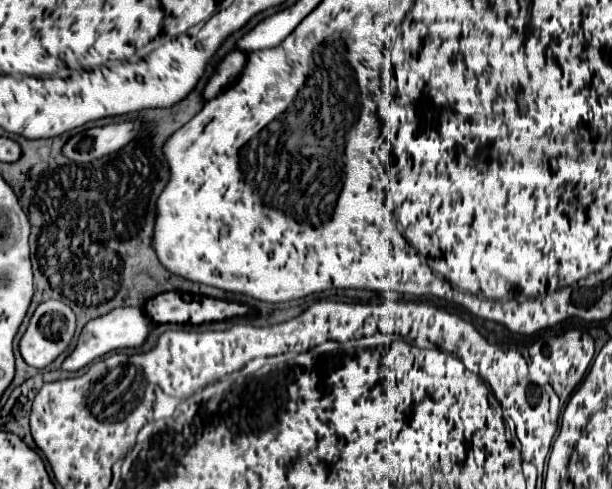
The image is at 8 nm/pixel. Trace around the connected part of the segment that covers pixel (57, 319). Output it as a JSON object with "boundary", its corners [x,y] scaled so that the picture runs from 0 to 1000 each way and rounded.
{"boundary":[[[75,613],[69,618],[59,638],[52,642],[46,671],[33,695],[33,724],[39,732],[39,740],[52,753],[75,753],[82,740],[88,740],[118,699],[121,687],[121,671],[124,671],[124,650],[121,638],[111,622],[105,622],[101,613]]]}

